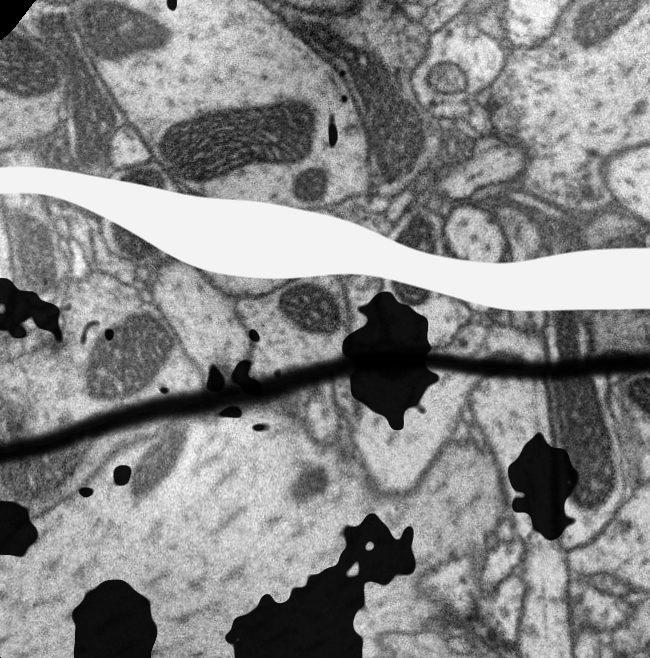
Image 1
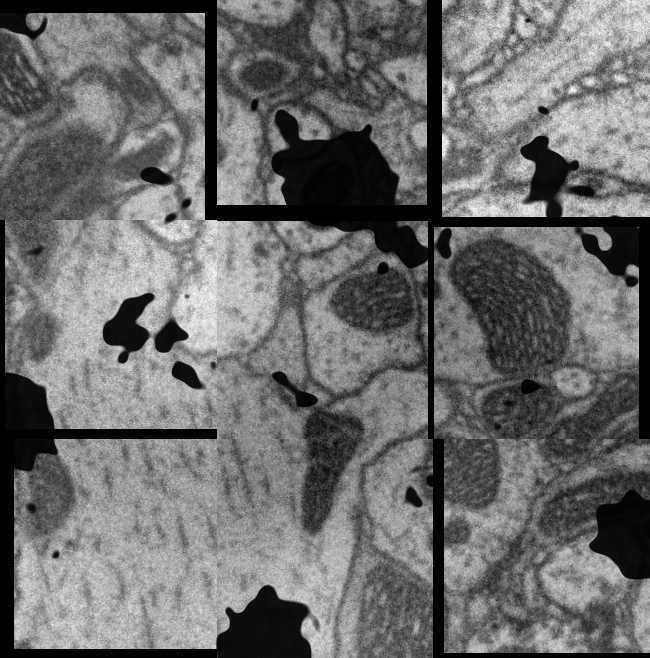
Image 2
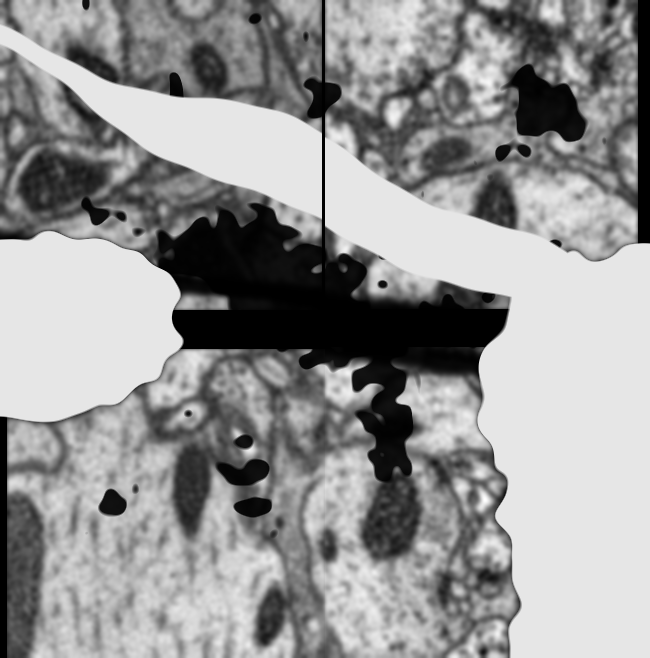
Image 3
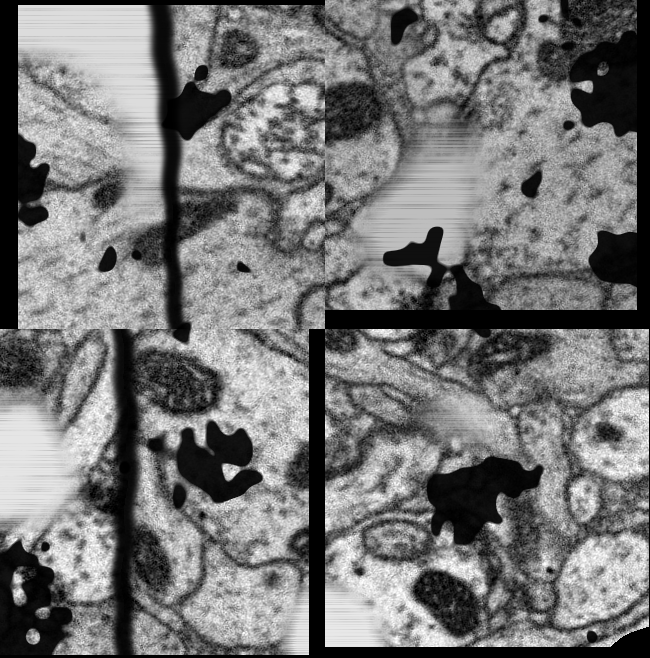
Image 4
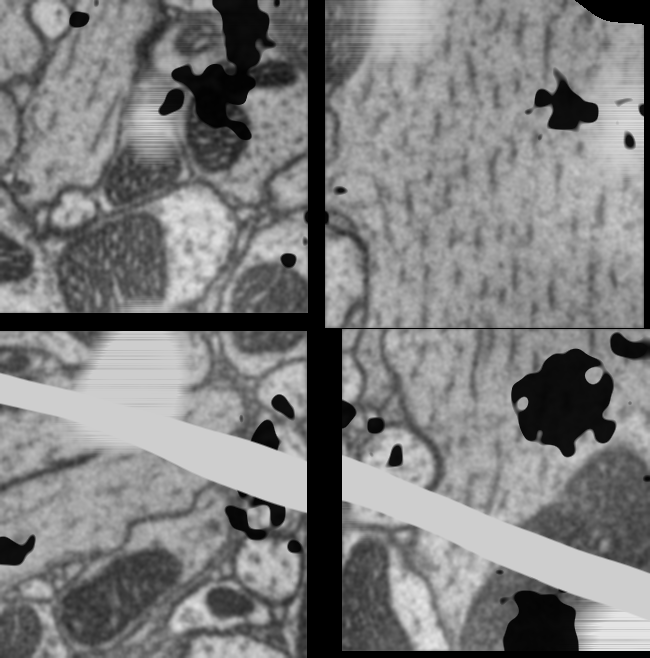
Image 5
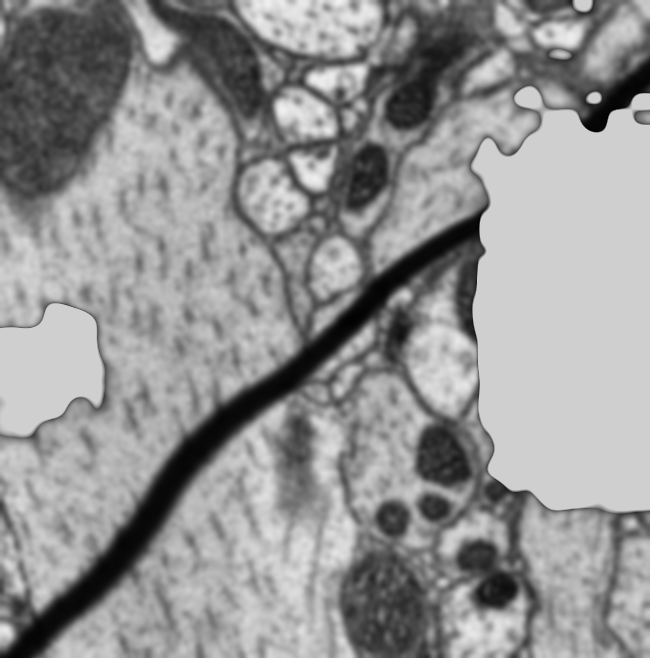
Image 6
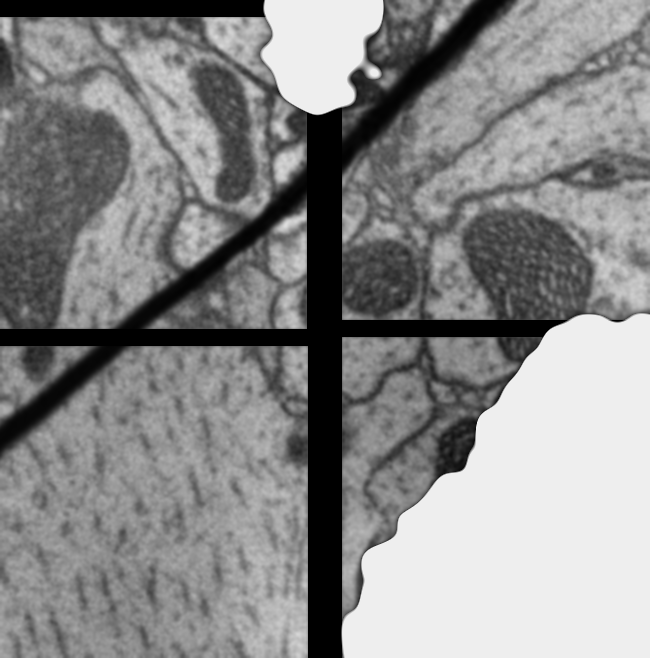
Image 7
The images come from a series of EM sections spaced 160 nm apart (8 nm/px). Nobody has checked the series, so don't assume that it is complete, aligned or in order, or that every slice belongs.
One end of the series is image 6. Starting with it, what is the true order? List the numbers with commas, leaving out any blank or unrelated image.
6, 5, 7, 2, 1, 3, 4

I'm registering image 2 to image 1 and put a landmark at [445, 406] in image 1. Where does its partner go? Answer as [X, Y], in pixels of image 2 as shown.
[186, 271]

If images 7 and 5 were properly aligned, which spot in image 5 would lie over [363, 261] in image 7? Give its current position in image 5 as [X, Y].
[267, 340]

